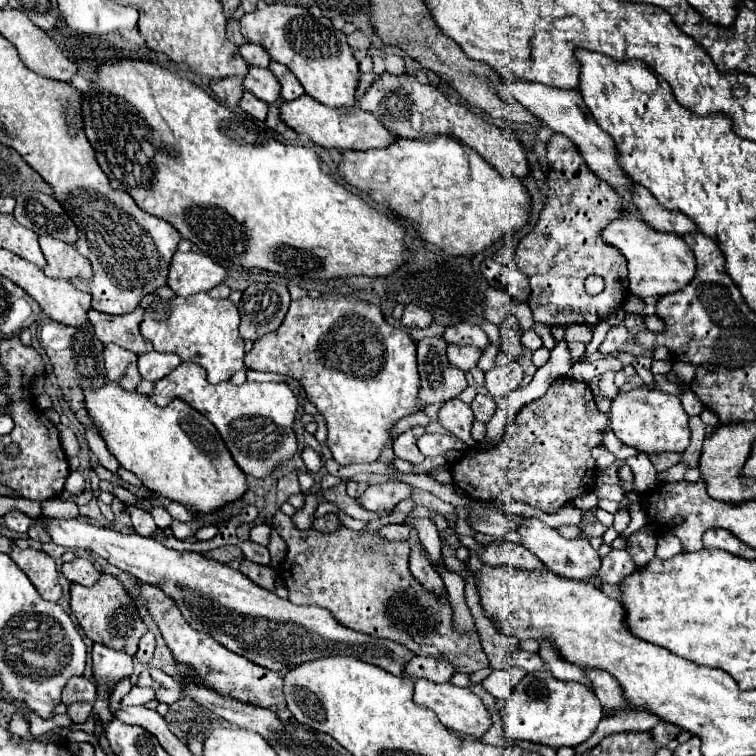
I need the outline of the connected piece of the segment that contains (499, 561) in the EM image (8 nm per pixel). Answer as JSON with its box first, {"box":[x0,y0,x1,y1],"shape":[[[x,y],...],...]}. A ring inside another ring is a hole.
{"box":[480,542,544,570],"shape":[[[504,542],[504,544],[490,544],[482,548],[480,554],[482,562],[486,566],[514,566],[514,568],[522,568],[522,570],[544,570],[542,562],[524,546],[520,544],[512,544],[512,542]]]}

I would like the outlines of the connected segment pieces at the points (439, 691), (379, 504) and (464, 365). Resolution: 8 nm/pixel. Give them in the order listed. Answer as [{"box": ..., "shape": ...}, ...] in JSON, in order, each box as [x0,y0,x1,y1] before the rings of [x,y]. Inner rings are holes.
[{"box":[414,680,492,738],"shape":[[[416,680],[414,700],[416,700],[418,704],[424,704],[426,708],[434,710],[436,716],[438,716],[438,720],[440,720],[446,728],[464,732],[464,734],[474,736],[474,738],[482,738],[484,732],[486,732],[486,730],[490,728],[490,724],[492,724],[490,714],[488,714],[488,710],[484,708],[480,696],[476,696],[470,686],[460,688],[460,686],[454,686],[452,682],[434,684],[434,682],[426,682],[426,680]]]},{"box":[362,482,410,510],"shape":[[[384,482],[370,486],[362,494],[362,506],[366,510],[392,510],[400,500],[406,498],[406,490],[410,490],[404,482]]]},{"box":[448,346,482,372],"shape":[[[448,346],[448,360],[450,364],[454,364],[456,368],[464,370],[464,372],[470,372],[478,360],[480,360],[482,352],[474,346]]]}]

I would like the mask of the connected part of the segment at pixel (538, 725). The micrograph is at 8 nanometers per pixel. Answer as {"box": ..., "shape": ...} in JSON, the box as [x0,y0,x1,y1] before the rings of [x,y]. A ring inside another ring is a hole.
{"box":[502,672,602,750],"shape":[[[530,672],[510,694],[502,708],[504,734],[508,740],[530,740],[546,744],[554,750],[562,746],[576,748],[592,736],[602,718],[602,706],[594,692],[580,682],[564,682],[550,672]]]}

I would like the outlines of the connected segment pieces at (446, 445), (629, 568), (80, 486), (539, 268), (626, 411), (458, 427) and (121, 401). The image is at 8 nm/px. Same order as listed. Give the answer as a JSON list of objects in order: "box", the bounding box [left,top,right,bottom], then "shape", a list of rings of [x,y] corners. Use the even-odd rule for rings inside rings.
[{"box":[418,434,456,456],"shape":[[[424,434],[424,436],[418,440],[418,450],[420,450],[424,456],[438,456],[438,454],[444,454],[444,452],[454,450],[454,448],[456,448],[456,438],[452,438],[452,436]]]},{"box":[590,550,638,588],"shape":[[[610,550],[610,554],[602,558],[602,570],[598,574],[598,580],[590,580],[590,584],[594,588],[600,588],[604,584],[620,584],[636,570],[638,566],[626,554],[626,550]]]},{"box":[64,472,84,494],"shape":[[[70,472],[70,476],[66,478],[66,484],[64,484],[64,490],[70,492],[70,494],[82,494],[84,492],[84,478],[80,472]]]},{"box":[516,136,628,326],"shape":[[[552,136],[546,160],[550,166],[546,208],[540,212],[532,234],[522,238],[516,248],[516,262],[530,278],[532,294],[528,306],[536,324],[594,326],[608,320],[628,298],[626,258],[618,254],[618,248],[610,248],[610,244],[602,240],[602,228],[628,210],[624,198],[586,168],[582,156],[578,156],[578,148],[574,148],[566,136]],[[590,274],[602,276],[606,282],[606,288],[596,296],[586,296],[584,292],[584,278]]]},{"box":[608,386,690,452],"shape":[[[646,386],[632,388],[628,392],[618,392],[618,396],[612,400],[612,408],[608,412],[610,416],[610,430],[626,444],[640,452],[684,452],[690,442],[690,430],[688,430],[688,416],[680,404],[680,398],[650,390]]]},{"box":[438,398,476,446],"shape":[[[452,398],[452,400],[444,402],[444,406],[440,408],[440,414],[438,414],[438,422],[446,430],[450,430],[456,438],[460,438],[466,446],[476,444],[472,434],[470,434],[470,428],[474,422],[472,408],[470,408],[470,404],[462,402],[460,398]]]},{"box":[84,380,246,512],"shape":[[[106,380],[98,390],[86,390],[84,404],[92,422],[100,430],[102,440],[106,442],[108,450],[126,470],[134,472],[142,484],[156,494],[168,496],[174,502],[180,502],[188,508],[196,508],[198,512],[212,512],[226,502],[238,500],[246,492],[246,476],[242,478],[242,470],[232,460],[226,444],[222,442],[218,430],[210,420],[206,420],[200,412],[188,406],[184,400],[174,398],[170,406],[156,406],[150,402],[148,396],[138,392],[126,392],[122,386],[112,384]]]}]

